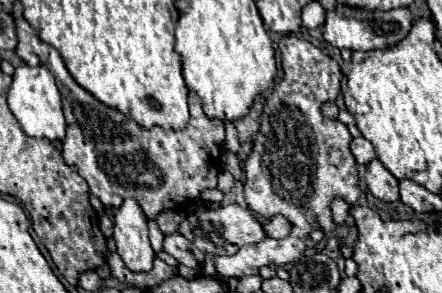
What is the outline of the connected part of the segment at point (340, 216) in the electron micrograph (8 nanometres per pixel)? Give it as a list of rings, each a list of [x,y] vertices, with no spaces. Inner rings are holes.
[[[333,198],[331,202],[331,212],[333,212],[333,220],[337,224],[343,224],[347,214],[349,214],[349,204],[343,200],[343,198]]]

